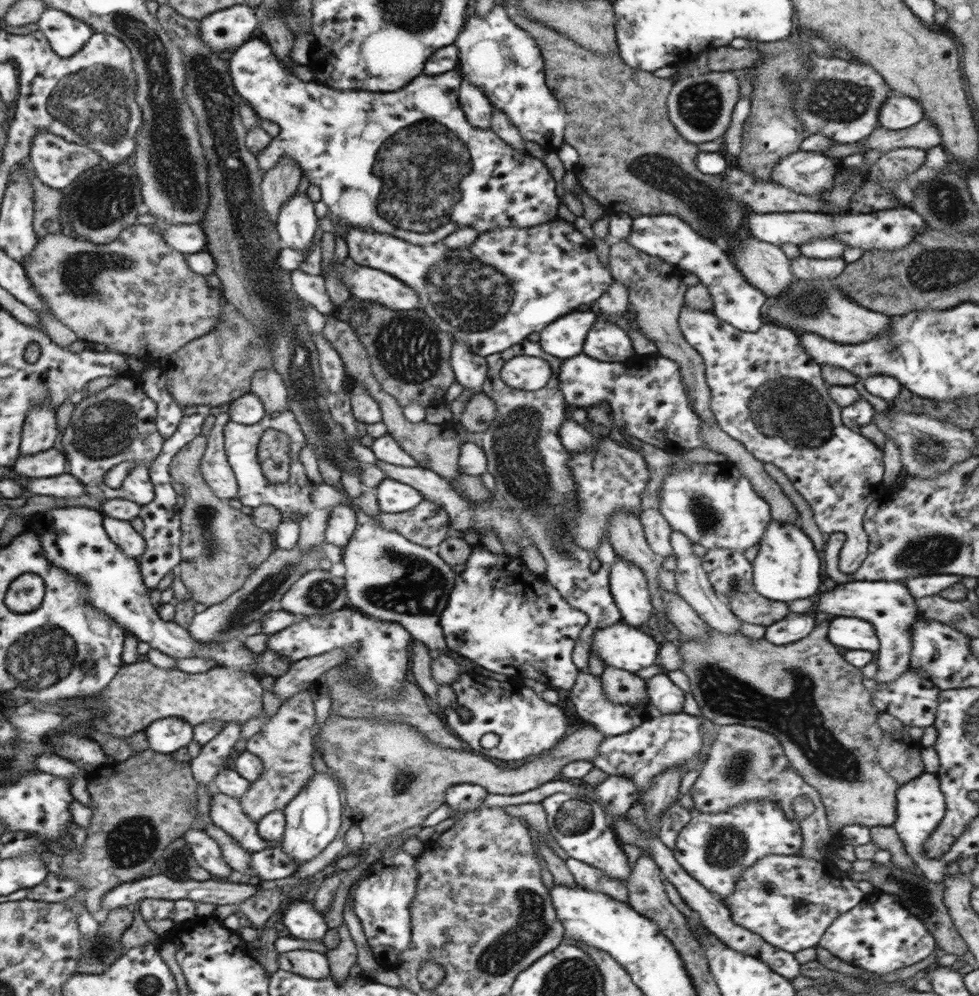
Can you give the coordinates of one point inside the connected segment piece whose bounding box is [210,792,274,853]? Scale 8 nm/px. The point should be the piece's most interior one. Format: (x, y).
(226, 812)

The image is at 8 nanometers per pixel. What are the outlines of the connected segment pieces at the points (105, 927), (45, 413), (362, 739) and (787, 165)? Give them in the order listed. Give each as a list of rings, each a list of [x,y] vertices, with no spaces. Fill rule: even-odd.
[[[115,908],[99,923],[100,928],[94,938],[88,939],[82,935],[79,939],[79,974],[103,974],[119,958],[123,948],[120,939],[132,921],[133,913],[130,908]]]
[[[48,403],[32,407],[22,432],[22,451],[20,456],[34,456],[38,452],[48,451],[58,438],[57,409]]]
[[[330,715],[318,737],[324,762],[344,784],[346,803],[352,810],[354,824],[363,832],[365,847],[397,836],[408,828],[421,826],[433,810],[444,804],[444,795],[456,784],[476,784],[489,794],[523,794],[553,781],[566,763],[580,759],[593,763],[598,747],[605,739],[596,727],[585,724],[548,753],[535,757],[516,770],[504,770],[490,758],[472,750],[441,747],[420,736],[414,728],[388,720]]]
[[[818,151],[793,152],[772,169],[771,180],[808,197],[818,197],[832,187],[837,164]]]

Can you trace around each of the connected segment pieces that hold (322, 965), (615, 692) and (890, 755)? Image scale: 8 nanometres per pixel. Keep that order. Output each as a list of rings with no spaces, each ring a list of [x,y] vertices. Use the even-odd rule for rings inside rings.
[[[304,949],[280,953],[278,968],[316,980],[329,977],[331,974],[325,953]]]
[[[604,668],[601,676],[604,694],[616,704],[650,704],[648,680],[616,668]]]
[[[904,727],[903,730],[885,733],[883,741],[877,746],[880,766],[894,777],[899,786],[925,773],[922,746],[910,737],[908,730]]]

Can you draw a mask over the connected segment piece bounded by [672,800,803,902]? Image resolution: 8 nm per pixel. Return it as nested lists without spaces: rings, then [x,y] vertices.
[[[762,800],[736,805],[716,814],[695,813],[679,832],[676,848],[672,851],[678,864],[694,880],[724,902],[734,892],[745,868],[772,854],[798,855],[802,843],[799,823],[787,819],[780,805]]]

